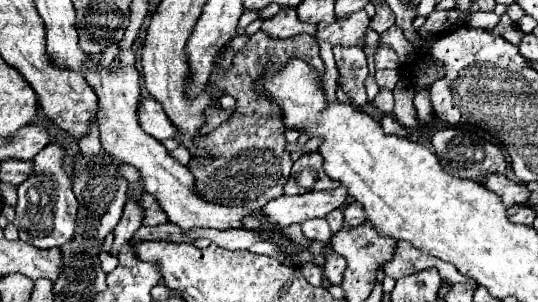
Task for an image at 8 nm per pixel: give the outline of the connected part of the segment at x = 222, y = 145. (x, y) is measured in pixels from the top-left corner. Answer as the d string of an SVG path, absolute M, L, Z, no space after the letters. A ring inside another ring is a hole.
M256 32L234 54L232 66L212 72L210 84L224 88L224 94L236 98L236 112L206 138L198 140L202 148L210 148L214 160L210 164L188 164L196 178L196 194L204 196L204 200L224 206L262 208L266 202L284 194L284 186L290 178L290 168L294 162L286 150L288 142L284 136L286 126L282 122L282 108L270 96L254 92L254 82L266 74L266 64L278 68L278 64L284 66L292 58L300 58L310 64L322 80L326 68L318 54L318 42L308 34L272 40L270 36L264 36L264 32Z

